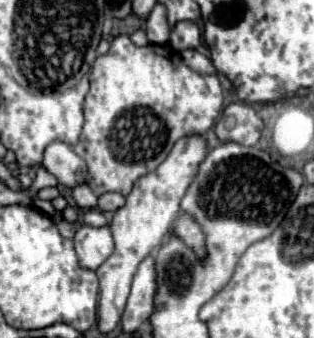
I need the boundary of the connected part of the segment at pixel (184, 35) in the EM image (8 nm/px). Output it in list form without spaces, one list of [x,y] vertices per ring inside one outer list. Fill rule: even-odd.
[[[177,23],[175,31],[171,31],[171,47],[175,51],[183,51],[183,49],[195,49],[201,43],[201,35],[197,25],[189,25],[189,23]]]

